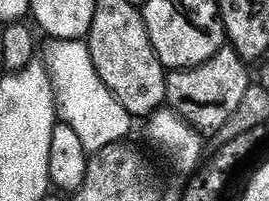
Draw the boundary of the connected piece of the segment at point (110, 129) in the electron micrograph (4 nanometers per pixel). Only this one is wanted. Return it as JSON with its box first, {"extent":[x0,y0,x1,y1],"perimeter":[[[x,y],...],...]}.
{"extent":[43,38,133,154],"perimeter":[[[50,38],[46,43],[48,45],[43,61],[48,68],[55,89],[55,108],[58,120],[77,132],[81,143],[85,144],[85,149],[90,154],[104,149],[105,146],[126,140],[131,124],[133,124],[132,115],[121,107],[119,101],[97,75],[86,42]]]}

